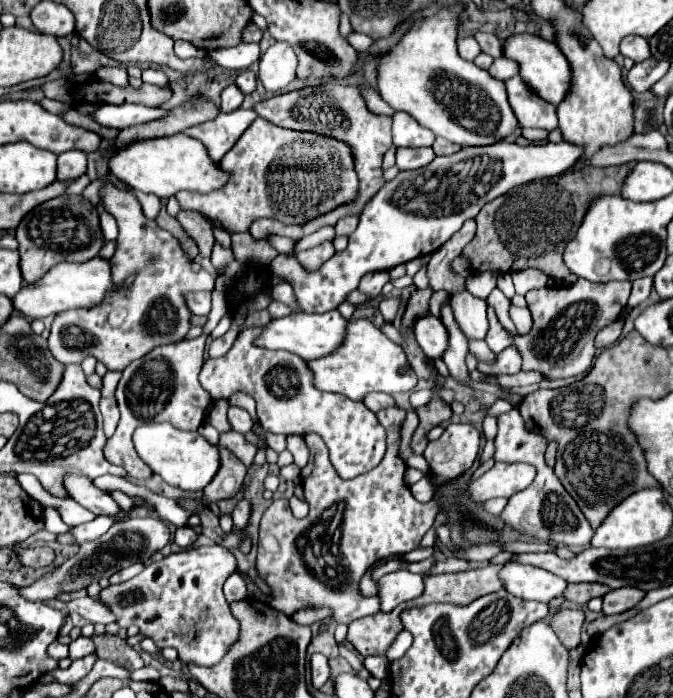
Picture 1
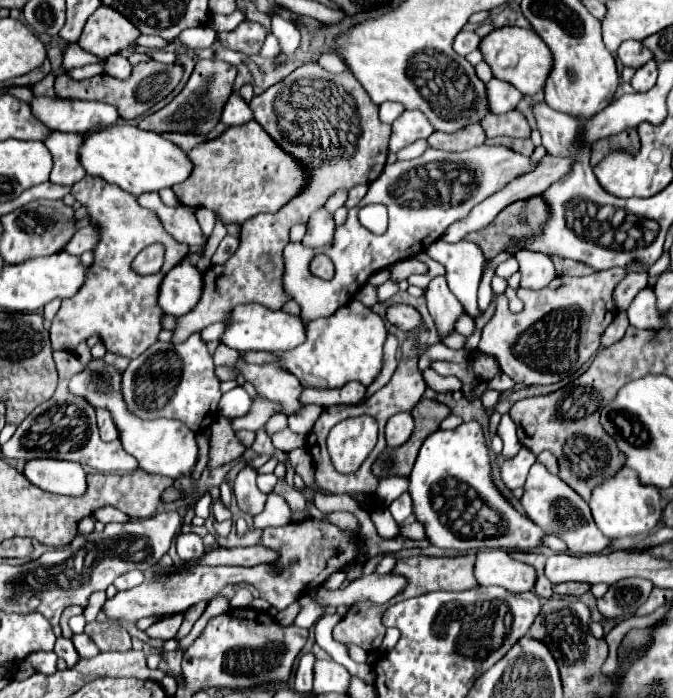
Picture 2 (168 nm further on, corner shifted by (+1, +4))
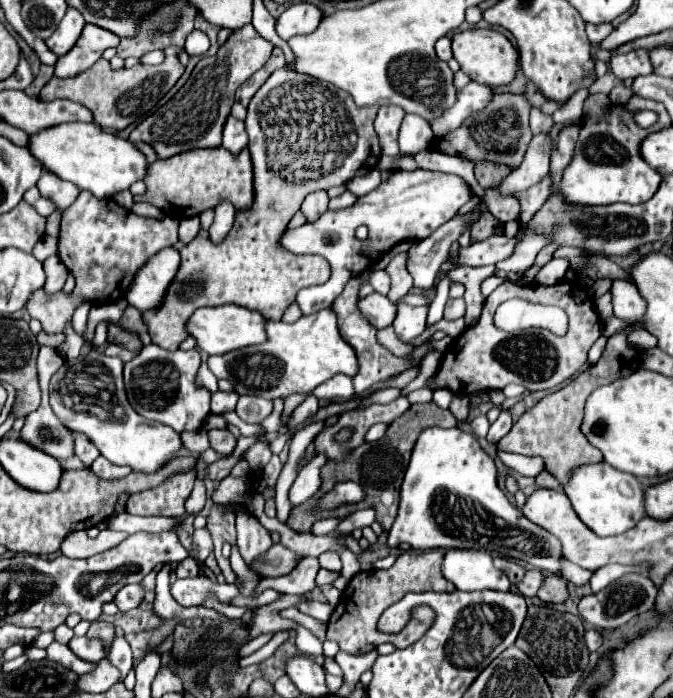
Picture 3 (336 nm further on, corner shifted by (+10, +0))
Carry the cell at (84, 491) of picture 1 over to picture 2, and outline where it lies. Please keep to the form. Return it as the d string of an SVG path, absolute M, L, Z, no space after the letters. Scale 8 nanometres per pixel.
M51 458L27 460L23 476L45 492L65 496L81 496L81 492L85 492L85 470L77 462Z

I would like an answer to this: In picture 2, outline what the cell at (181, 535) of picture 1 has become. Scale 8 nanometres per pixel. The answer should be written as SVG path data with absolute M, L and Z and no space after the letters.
M181 534L177 538L177 554L183 562L199 560L205 554L203 540L197 534Z

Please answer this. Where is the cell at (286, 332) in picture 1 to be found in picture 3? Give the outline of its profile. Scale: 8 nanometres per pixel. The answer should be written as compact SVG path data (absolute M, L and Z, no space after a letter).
M224 304L224 306L208 306L196 310L188 322L188 332L190 336L196 338L198 348L204 350L206 354L224 354L244 346L262 344L264 340L268 340L268 336L264 336L264 324L266 318L260 312L250 308L240 308L238 304Z

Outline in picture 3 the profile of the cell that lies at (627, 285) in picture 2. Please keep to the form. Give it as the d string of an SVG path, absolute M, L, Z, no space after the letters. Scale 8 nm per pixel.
M606 292L600 298L596 298L596 312L602 318L610 318L612 316L612 294Z

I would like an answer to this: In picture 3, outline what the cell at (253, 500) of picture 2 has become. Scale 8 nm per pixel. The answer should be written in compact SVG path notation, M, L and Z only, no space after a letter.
M246 510L236 512L236 530L238 530L238 548L246 564L256 560L258 554L266 552L274 542L270 532L258 522L258 518Z

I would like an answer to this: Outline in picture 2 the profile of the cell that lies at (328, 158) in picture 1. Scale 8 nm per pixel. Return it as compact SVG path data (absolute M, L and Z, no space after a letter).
M255 120L245 128L225 128L217 138L205 140L187 152L187 158L193 164L193 172L185 182L173 186L177 200L189 208L219 212L225 224L243 224L261 212L277 212L305 184L299 162L285 156Z

